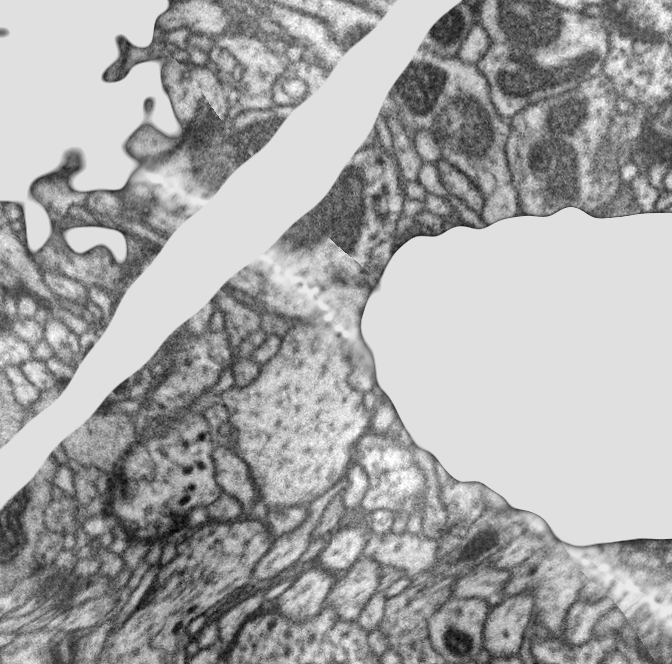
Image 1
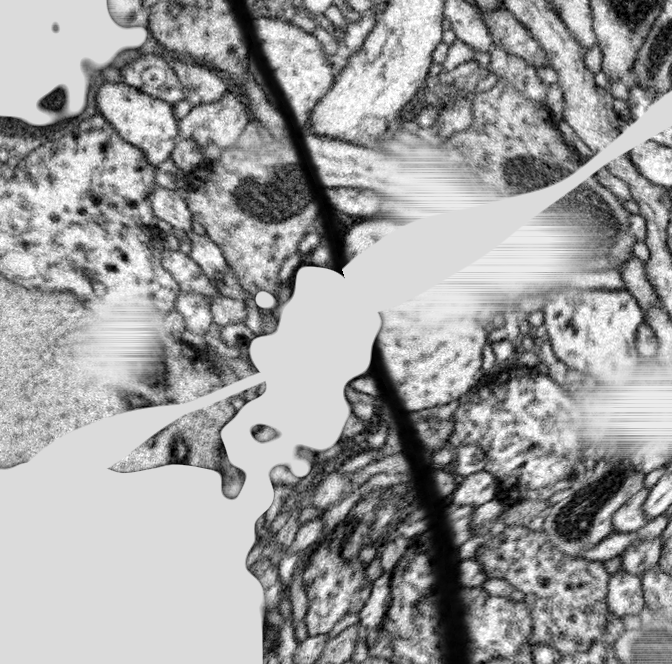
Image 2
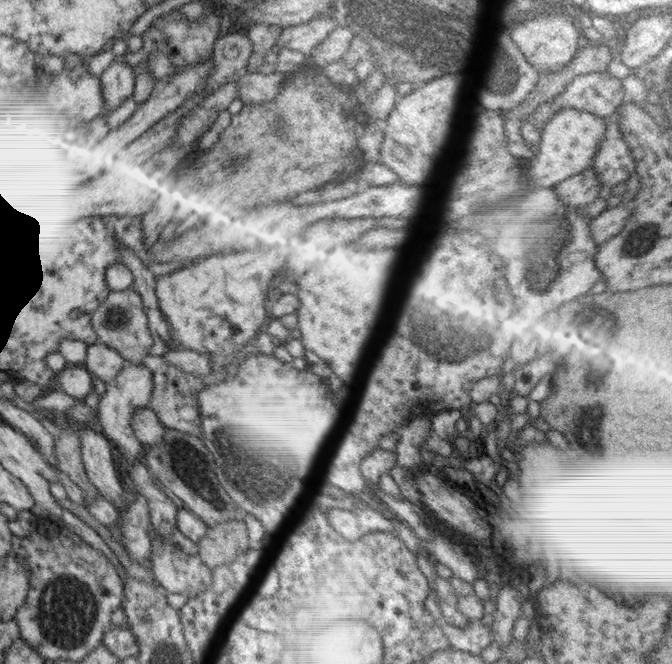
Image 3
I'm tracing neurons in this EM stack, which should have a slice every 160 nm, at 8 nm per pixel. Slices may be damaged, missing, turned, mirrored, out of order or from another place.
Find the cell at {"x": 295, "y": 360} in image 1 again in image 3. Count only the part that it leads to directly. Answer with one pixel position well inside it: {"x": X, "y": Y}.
{"x": 367, "y": 313}

